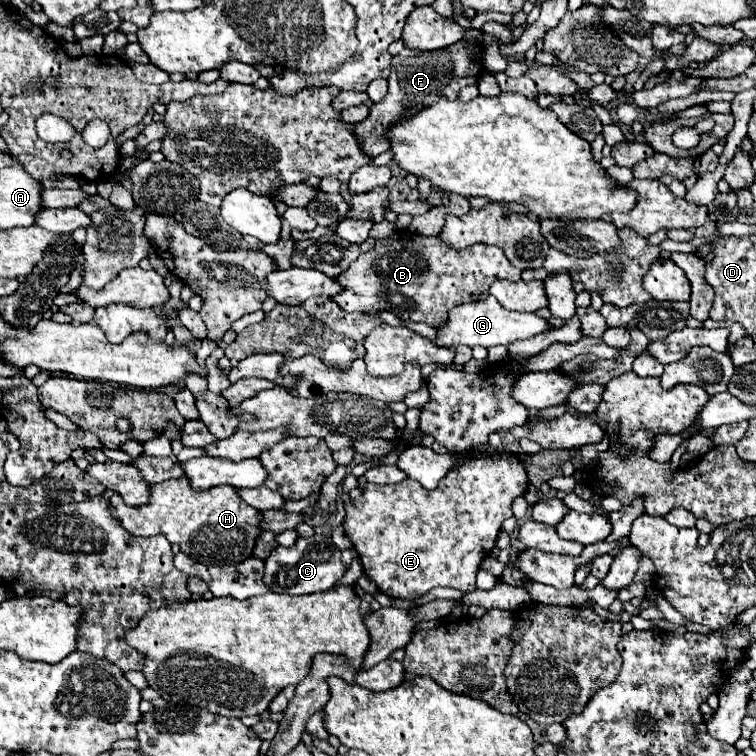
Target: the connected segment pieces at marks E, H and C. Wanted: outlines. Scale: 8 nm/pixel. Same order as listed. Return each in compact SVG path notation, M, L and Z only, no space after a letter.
M486 444L482 448L474 448L474 452L478 454L474 460L460 464L444 480L440 480L434 490L426 490L410 478L394 486L366 484L362 496L346 504L344 530L360 554L364 574L376 582L382 594L414 602L436 586L450 586L462 592L472 592L476 588L476 572L482 560L496 546L502 522L512 516L514 498L526 492L528 474L526 466L514 460L508 450L496 450Z
M186 476L176 478L176 480L166 480L162 484L154 484L150 490L150 502L146 506L126 506L124 500L114 494L110 498L112 504L112 514L122 522L122 526L132 534L132 536L156 536L158 532L166 534L166 538L172 544L178 544L182 552L186 552L190 558L204 562L204 564L240 564L242 560L252 556L252 550L256 546L258 536L262 534L260 522L262 516L256 508L250 508L238 494L236 488L232 486L214 486L210 490L204 492L194 492L190 488L190 480L186 480Z
M314 534L310 538L298 538L294 546L282 548L278 546L268 558L266 558L266 568L264 568L264 582L272 588L276 594L290 594L290 596L300 596L300 594L314 594L314 592L324 592L332 588L344 574L348 572L346 564L342 562L342 552L340 548L332 542L330 536L324 534Z

